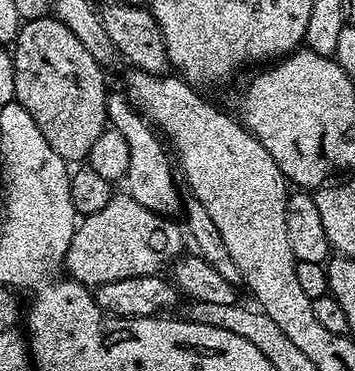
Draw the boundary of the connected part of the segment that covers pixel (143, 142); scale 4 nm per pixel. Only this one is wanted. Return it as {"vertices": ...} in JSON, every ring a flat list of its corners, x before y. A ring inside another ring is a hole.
{"vertices":[[112,91,108,95,107,119,110,127,121,130,125,142,129,142,129,170,125,177,126,195,141,202,141,206,145,206,147,210,153,210,168,218,174,217,176,215,174,212,178,208,180,211,181,200,179,204,179,188,171,177,173,160,169,155,168,145,161,139,160,133,131,105,130,100,122,91],[167,152,169,157,167,157]]}

